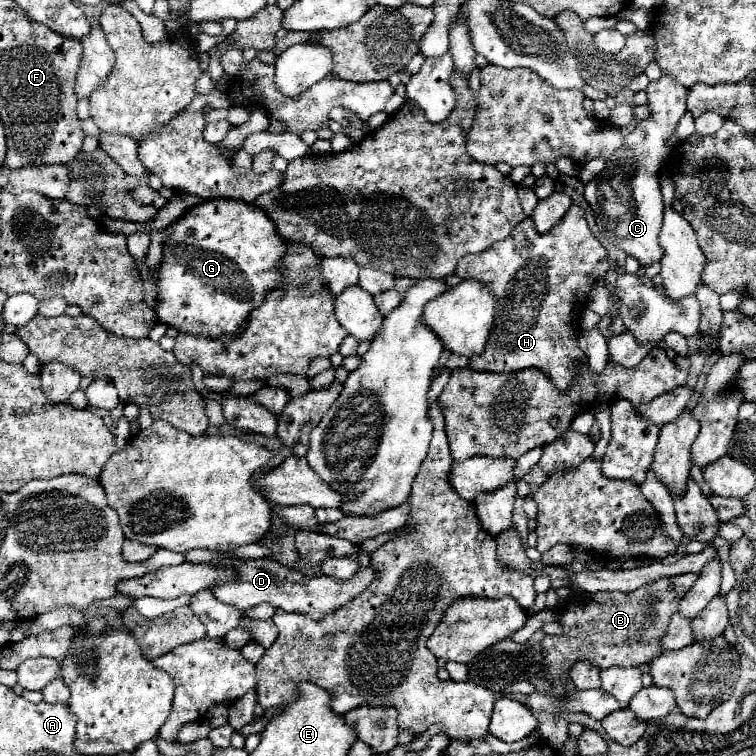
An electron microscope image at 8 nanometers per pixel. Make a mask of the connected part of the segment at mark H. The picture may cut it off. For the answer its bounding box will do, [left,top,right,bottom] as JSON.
[455,204,607,392]

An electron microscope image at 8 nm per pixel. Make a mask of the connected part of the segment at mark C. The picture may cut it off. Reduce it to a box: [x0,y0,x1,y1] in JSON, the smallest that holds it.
[583,76,687,266]

